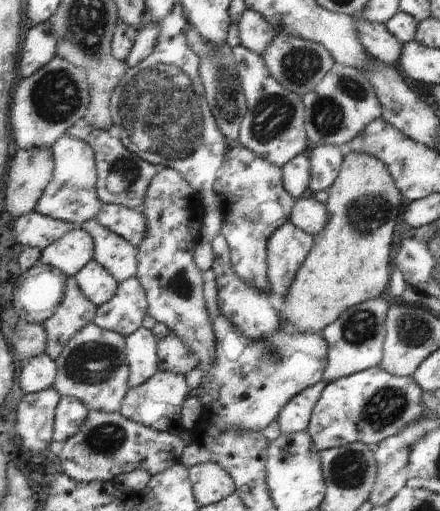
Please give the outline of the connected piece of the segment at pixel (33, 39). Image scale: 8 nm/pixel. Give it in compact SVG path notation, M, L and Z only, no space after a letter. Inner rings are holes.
M46 21L42 24L33 26L23 40L23 50L19 58L19 74L23 78L33 76L37 70L42 70L56 58L57 36L51 30L51 22Z

